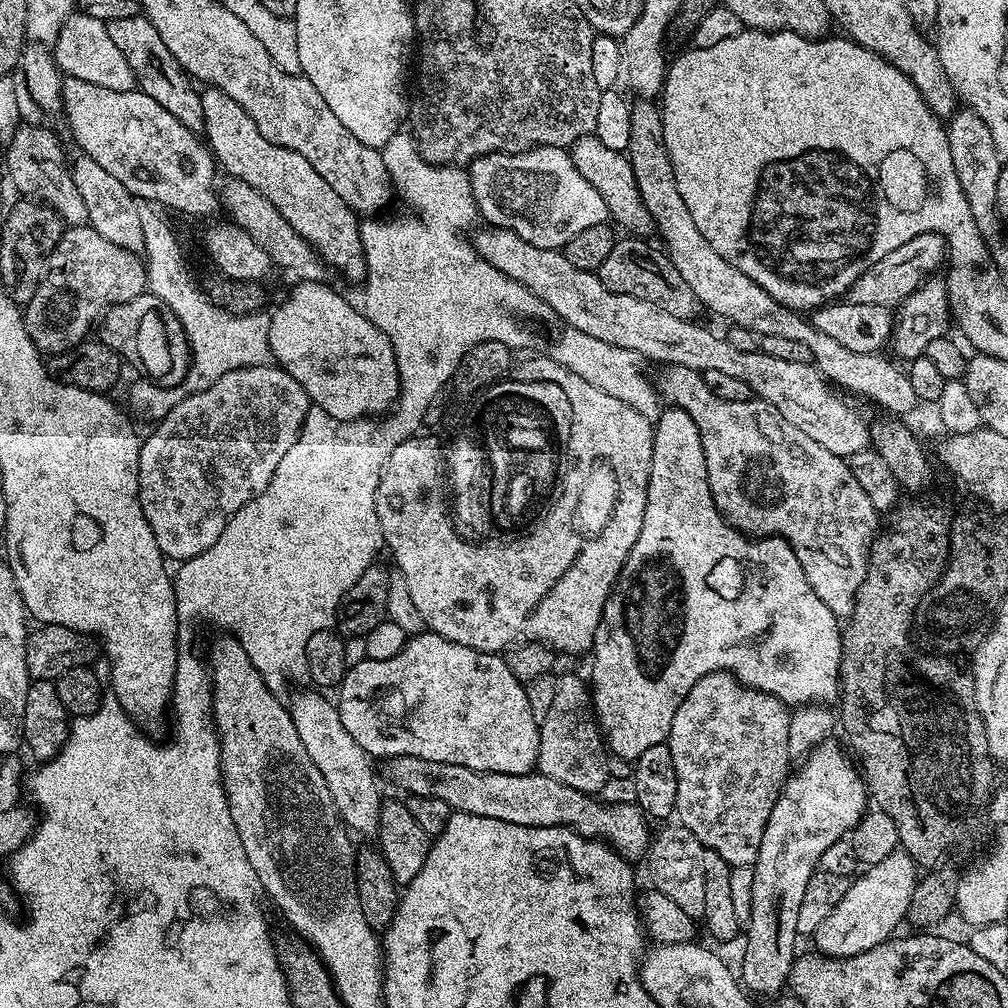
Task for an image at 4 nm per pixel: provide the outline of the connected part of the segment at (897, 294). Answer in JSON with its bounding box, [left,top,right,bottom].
[846,232,946,308]

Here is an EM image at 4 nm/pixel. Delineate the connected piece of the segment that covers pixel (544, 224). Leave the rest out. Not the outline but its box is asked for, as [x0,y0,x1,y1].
[466,148,609,249]

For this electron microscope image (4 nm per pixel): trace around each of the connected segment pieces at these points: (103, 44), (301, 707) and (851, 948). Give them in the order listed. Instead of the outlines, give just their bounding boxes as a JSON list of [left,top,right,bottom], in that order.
[[54,11,136,92],[290,691,382,837],[814,850,918,960]]

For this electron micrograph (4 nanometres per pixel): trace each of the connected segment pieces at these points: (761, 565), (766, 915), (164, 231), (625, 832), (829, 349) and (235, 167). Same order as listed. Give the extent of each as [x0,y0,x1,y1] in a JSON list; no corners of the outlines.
[[590,407,843,762],[738,738,870,997],[136,199,271,393],[382,754,650,862],[626,98,918,417],[200,86,368,281]]

